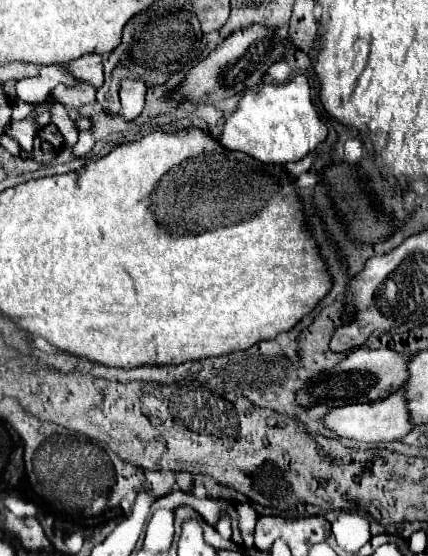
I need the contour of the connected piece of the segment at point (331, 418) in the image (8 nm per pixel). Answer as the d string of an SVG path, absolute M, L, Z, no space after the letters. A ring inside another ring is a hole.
M393 393L387 399L379 399L379 401L353 403L353 405L331 409L323 417L323 425L335 437L351 439L355 443L369 443L369 445L377 445L383 441L397 441L397 439L403 439L411 431L411 425L407 419L407 401L399 393Z

